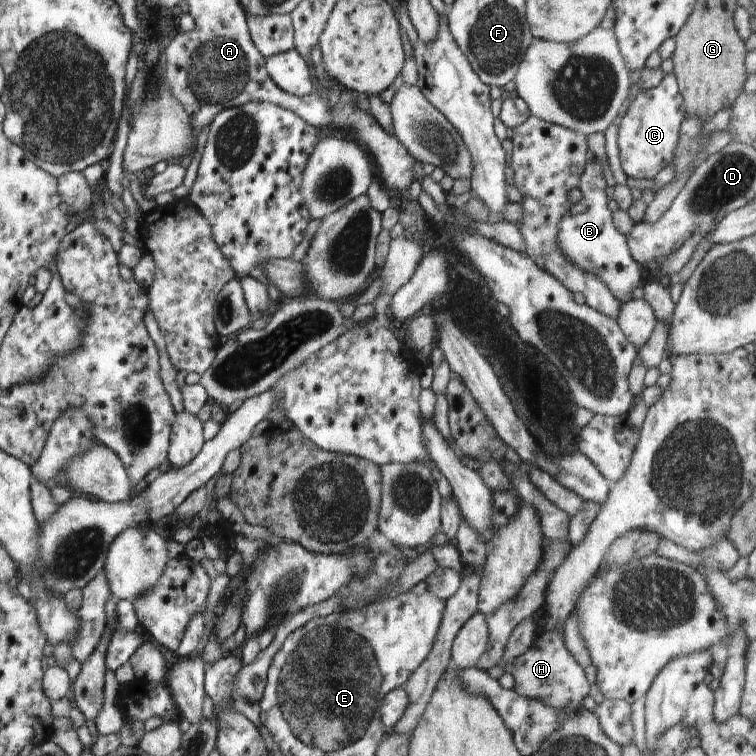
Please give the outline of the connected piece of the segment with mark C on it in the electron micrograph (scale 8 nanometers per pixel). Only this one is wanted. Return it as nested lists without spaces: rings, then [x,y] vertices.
[[[673,73],[664,75],[658,86],[642,90],[623,111],[618,128],[620,164],[630,179],[654,180],[675,158],[681,122],[686,118],[683,96]]]

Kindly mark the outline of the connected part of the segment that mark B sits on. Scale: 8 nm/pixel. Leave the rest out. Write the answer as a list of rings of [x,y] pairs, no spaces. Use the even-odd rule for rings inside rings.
[[[588,160],[577,186],[583,194],[582,200],[573,204],[562,217],[557,234],[557,247],[569,261],[582,270],[598,275],[619,302],[625,303],[630,299],[630,292],[640,284],[642,273],[639,264],[628,250],[627,236],[620,234],[613,225],[612,212],[607,207],[609,200],[604,192],[606,186],[602,163]]]

